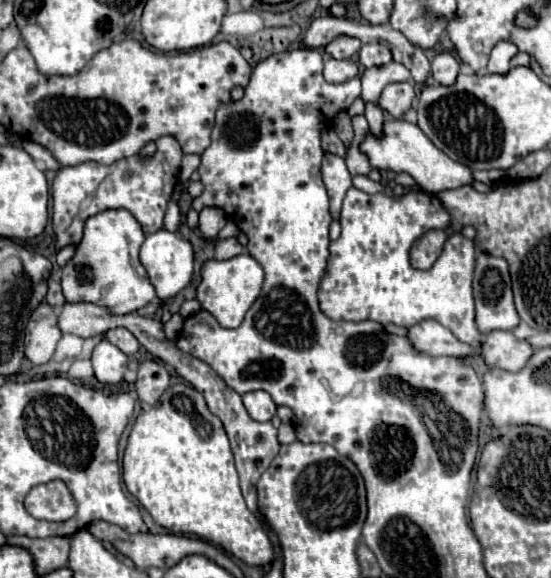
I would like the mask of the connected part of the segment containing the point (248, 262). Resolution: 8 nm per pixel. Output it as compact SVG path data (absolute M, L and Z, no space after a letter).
M239 254L229 260L207 260L201 268L201 282L197 286L197 300L203 310L211 312L223 328L237 328L245 312L255 302L263 284L263 268L249 254Z

